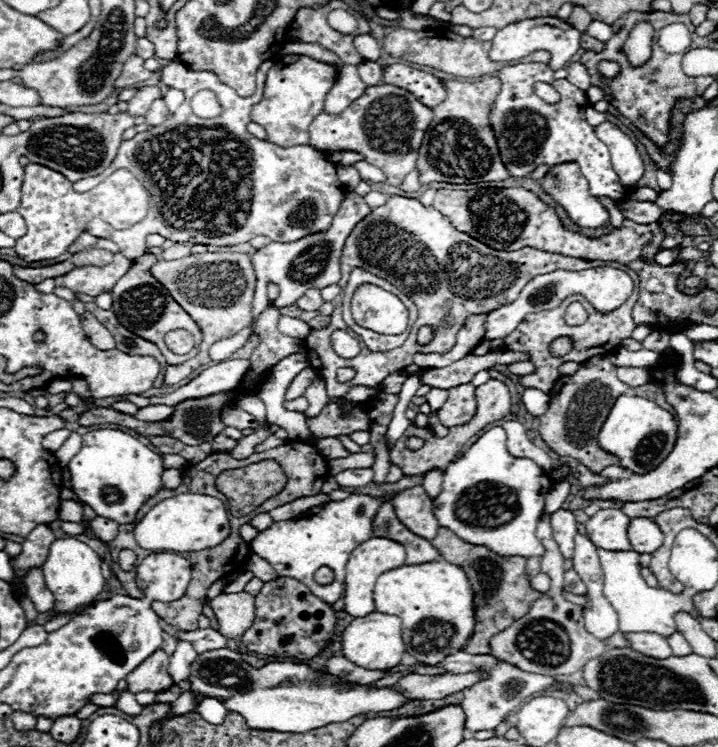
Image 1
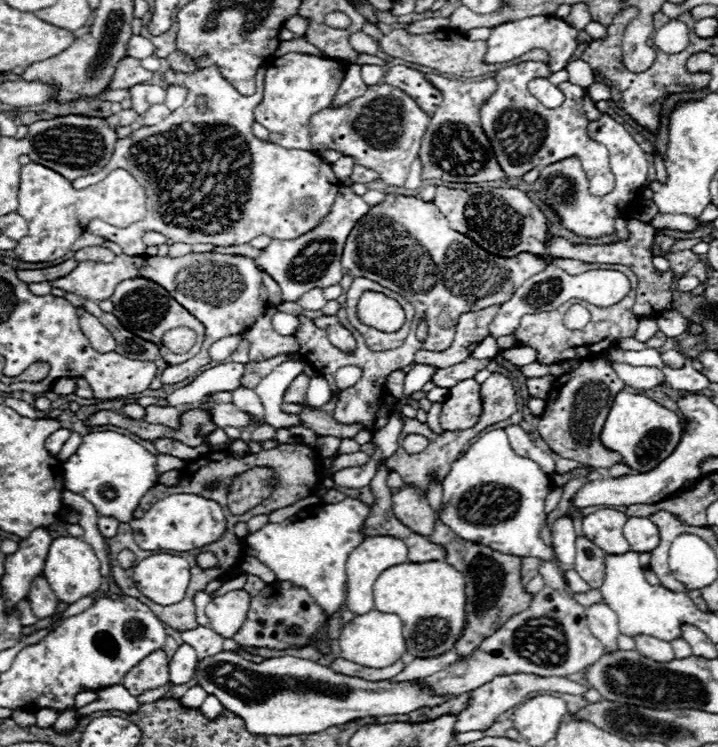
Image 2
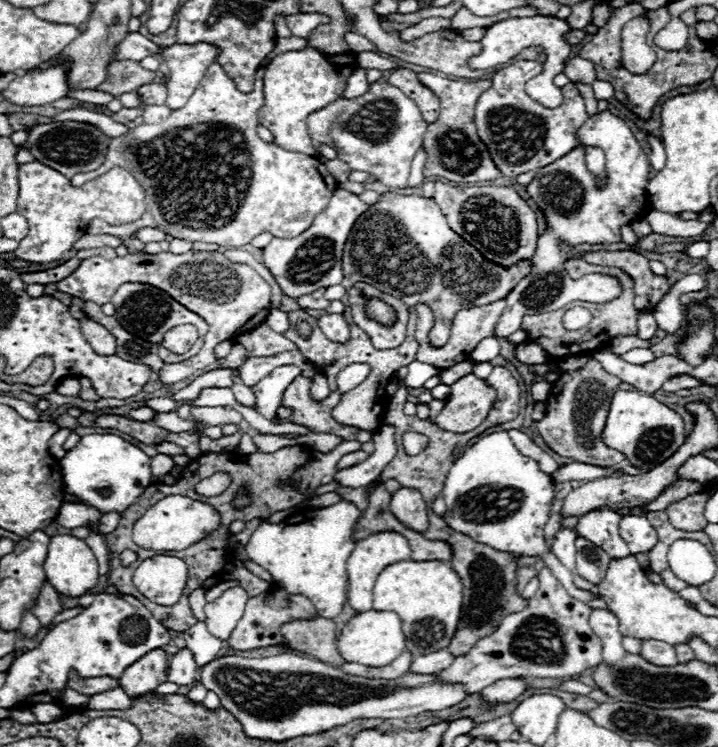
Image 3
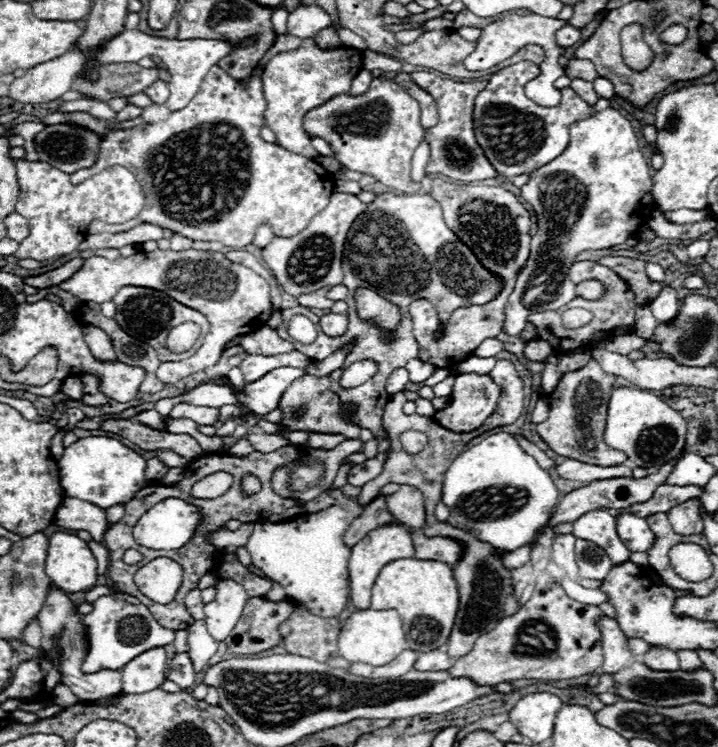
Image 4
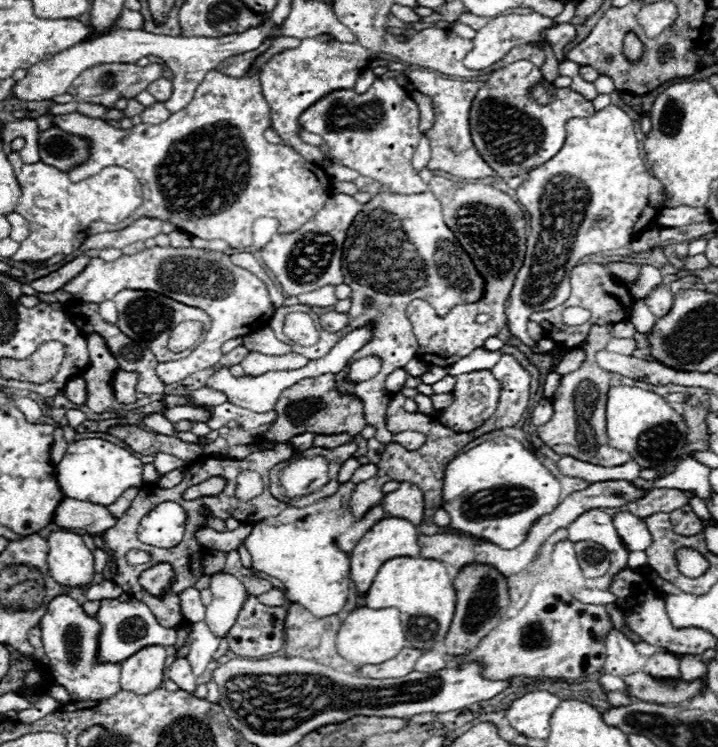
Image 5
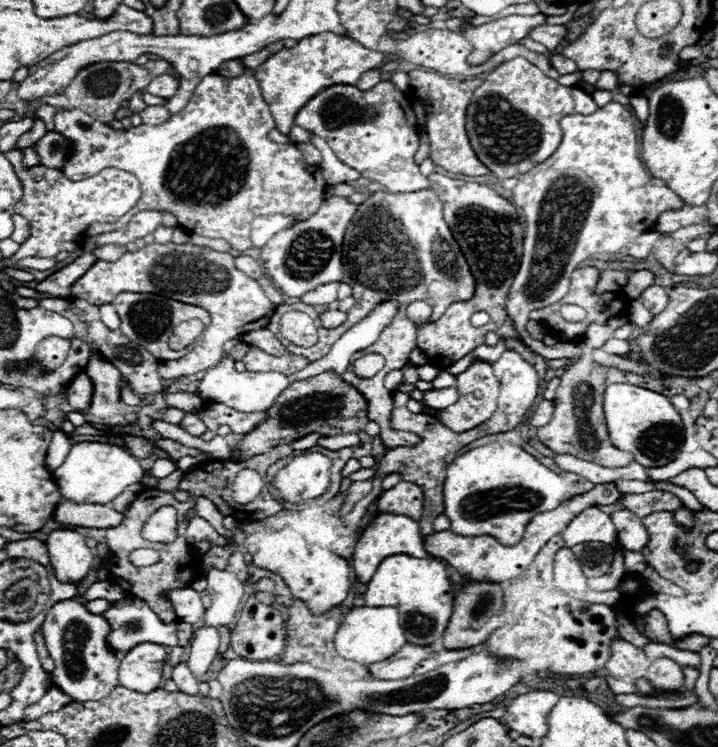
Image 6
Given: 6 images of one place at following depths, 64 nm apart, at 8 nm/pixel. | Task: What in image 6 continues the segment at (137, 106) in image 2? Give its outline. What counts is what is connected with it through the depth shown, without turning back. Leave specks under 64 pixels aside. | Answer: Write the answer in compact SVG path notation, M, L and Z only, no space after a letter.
M160 74L160 76L156 76L156 78L148 84L148 88L146 88L148 94L160 96L160 98L172 98L172 96L176 94L176 90L178 90L178 78L170 76L170 74Z

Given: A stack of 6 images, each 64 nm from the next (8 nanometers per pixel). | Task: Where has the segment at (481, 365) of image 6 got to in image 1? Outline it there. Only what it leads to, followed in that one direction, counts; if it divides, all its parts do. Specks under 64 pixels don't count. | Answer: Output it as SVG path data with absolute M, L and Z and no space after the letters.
M472 382L448 390L448 400L444 402L444 406L438 412L440 422L446 428L462 426L462 424L466 424L466 422L470 422L474 418L476 408L478 408L474 390L476 388L472 386Z

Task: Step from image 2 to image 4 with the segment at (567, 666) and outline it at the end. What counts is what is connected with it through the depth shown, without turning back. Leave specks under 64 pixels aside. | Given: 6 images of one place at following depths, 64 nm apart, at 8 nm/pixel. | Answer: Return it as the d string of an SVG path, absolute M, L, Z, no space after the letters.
M548 580L534 590L532 598L516 614L500 620L494 630L480 636L476 646L458 658L448 672L468 676L476 684L498 684L518 678L538 678L546 682L592 674L604 662L602 634L598 628L602 616L604 612L598 606L572 600L554 580Z

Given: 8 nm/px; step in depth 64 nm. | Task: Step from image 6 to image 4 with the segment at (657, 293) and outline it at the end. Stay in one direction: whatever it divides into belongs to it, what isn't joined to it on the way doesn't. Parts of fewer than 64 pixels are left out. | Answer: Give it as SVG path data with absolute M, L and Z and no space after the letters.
M664 286L660 290L660 294L648 304L648 308L652 310L654 318L658 322L672 322L672 318L676 318L676 310L678 310L678 296L676 296L676 290L672 290L670 286Z

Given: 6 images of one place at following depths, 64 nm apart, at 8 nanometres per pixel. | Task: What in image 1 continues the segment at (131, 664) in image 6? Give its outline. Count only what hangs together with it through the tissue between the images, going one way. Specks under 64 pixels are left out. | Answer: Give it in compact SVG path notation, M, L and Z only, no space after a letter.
M156 650L154 654L150 654L140 666L136 666L136 670L132 670L132 674L126 676L128 690L132 694L144 692L144 690L162 692L174 686L168 674L168 658L170 656L164 650Z

